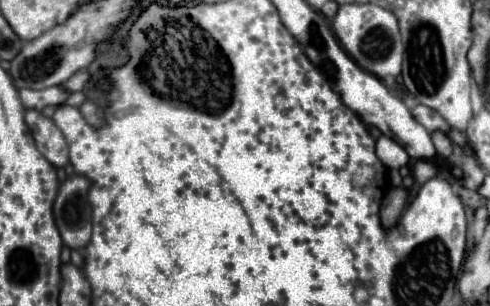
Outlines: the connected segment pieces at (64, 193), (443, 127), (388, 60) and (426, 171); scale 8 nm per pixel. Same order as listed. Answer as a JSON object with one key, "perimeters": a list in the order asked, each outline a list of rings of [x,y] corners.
{"perimeters":[[[[81,175],[69,177],[55,199],[53,215],[61,239],[71,249],[81,249],[91,237],[91,205],[87,201],[89,181]]],[[[417,105],[417,107],[413,109],[413,117],[415,117],[429,133],[433,133],[433,131],[443,131],[445,135],[449,135],[451,125],[449,125],[437,111],[429,109],[427,105]]],[[[341,5],[339,7],[339,39],[347,53],[355,59],[355,63],[377,75],[377,77],[397,77],[401,73],[401,61],[403,61],[403,43],[397,27],[397,19],[391,11],[379,7],[379,5]]],[[[417,161],[413,167],[413,175],[415,175],[415,189],[419,189],[427,179],[435,177],[439,173],[437,163],[433,161]]]]}

